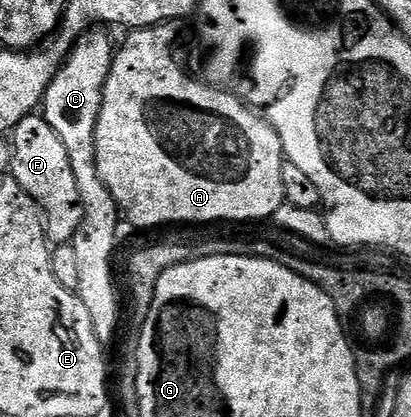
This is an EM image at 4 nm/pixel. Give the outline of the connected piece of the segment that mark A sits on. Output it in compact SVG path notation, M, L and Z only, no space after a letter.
M166 21L164 23L159 23L155 27L143 27L140 29L133 29L128 32L129 35L125 39L125 44L118 46L116 48L113 64L111 65L111 73L107 77L107 85L103 89L103 105L99 109L99 121L95 125L95 157L97 158L97 175L103 181L103 185L107 185L107 189L111 193L111 197L117 202L120 214L125 215L134 223L137 227L161 227L164 223L217 223L222 219L225 223L245 223L248 219L267 219L267 221L272 220L276 211L279 207L285 203L285 190L283 189L281 181L281 168L283 166L283 152L281 150L281 142L277 136L277 130L270 125L270 123L265 122L264 118L254 108L250 107L246 102L242 102L236 96L229 94L229 92L224 90L218 90L216 87L209 86L201 79L194 77L192 74L190 76L179 64L173 60L173 38L176 37L177 31L172 22Z

